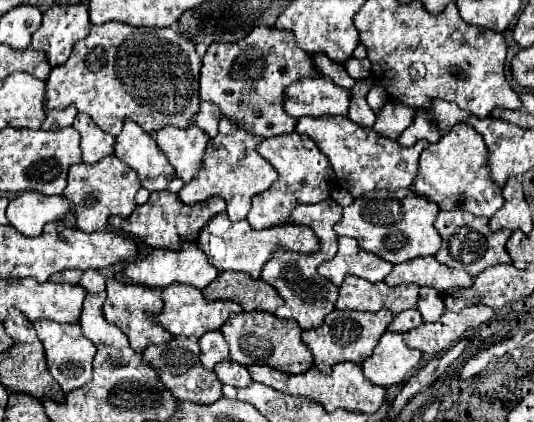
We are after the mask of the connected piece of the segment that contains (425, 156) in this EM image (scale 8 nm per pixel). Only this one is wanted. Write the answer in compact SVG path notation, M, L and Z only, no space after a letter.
M466 123L454 125L446 135L440 137L438 143L428 145L422 151L418 181L414 181L412 191L426 195L430 201L438 203L442 211L450 211L452 207L462 207L462 211L468 211L472 215L492 217L504 205L502 187L498 187L490 177L486 143Z

